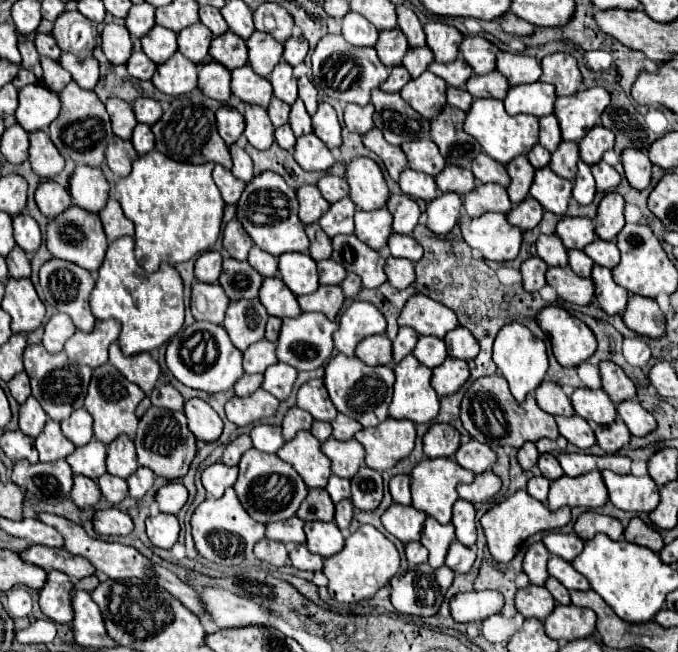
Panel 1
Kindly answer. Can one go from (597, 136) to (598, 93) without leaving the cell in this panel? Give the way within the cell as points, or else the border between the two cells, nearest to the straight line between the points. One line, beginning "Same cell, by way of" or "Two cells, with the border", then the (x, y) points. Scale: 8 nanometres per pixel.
Two cells, with the border (578, 143), (593, 126), (599, 124)

